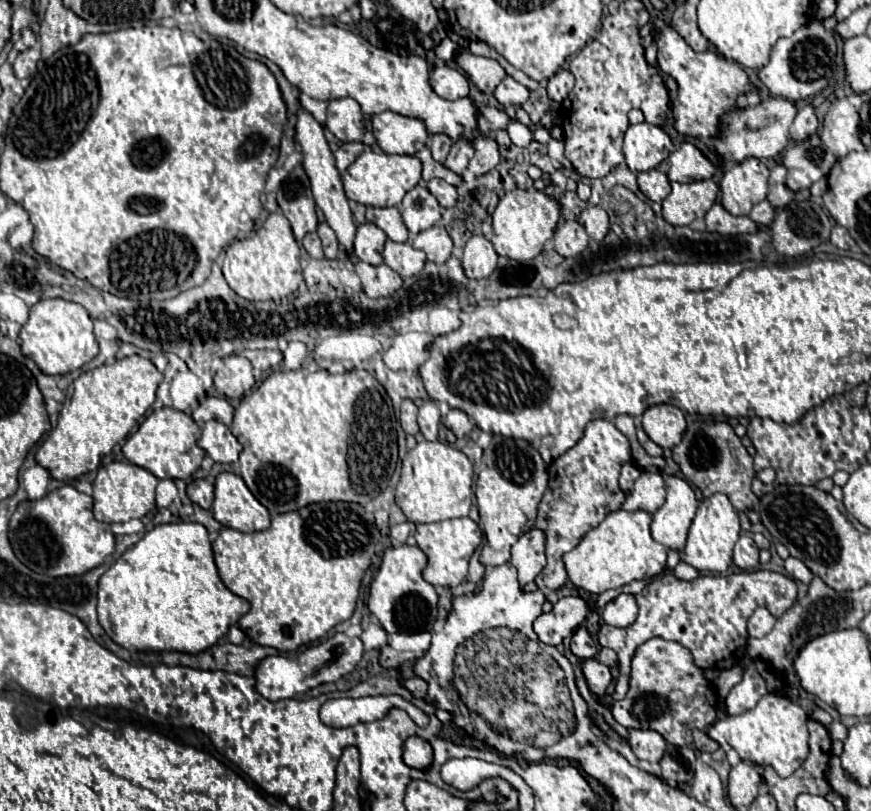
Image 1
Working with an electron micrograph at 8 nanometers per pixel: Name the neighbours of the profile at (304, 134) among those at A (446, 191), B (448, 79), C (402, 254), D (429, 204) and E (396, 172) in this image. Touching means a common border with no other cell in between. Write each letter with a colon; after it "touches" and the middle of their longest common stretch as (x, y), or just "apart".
A: apart
B: apart
C: apart
D: apart
E: touches (343, 190)

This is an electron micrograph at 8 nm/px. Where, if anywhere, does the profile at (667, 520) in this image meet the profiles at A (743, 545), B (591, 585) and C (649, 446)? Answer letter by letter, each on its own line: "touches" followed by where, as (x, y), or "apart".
A: apart
B: touches (652, 536)
C: apart

